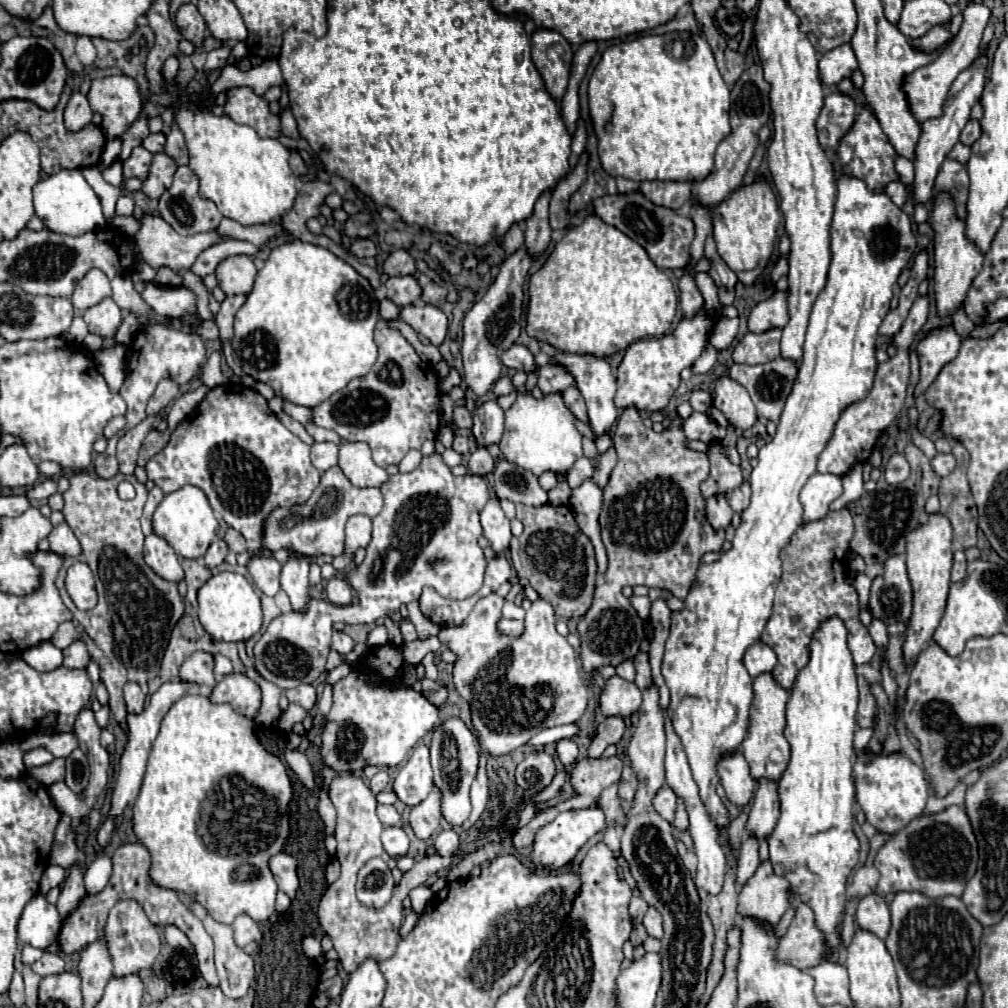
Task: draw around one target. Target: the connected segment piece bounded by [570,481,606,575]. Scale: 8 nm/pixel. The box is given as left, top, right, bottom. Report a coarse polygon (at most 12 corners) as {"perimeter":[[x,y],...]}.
{"perimeter":[[584,481],[572,491],[578,527],[596,549],[598,575],[606,573],[606,549],[598,515],[602,491]]}

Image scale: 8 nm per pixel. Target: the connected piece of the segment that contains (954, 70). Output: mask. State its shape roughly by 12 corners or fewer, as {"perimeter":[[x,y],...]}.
{"perimeter":[[970,3],[952,45],[906,77],[918,121],[942,115],[950,85],[978,57],[990,9]]}

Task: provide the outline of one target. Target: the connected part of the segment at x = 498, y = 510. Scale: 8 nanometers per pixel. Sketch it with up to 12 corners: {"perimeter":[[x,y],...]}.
{"perimeter":[[498,497],[480,513],[484,537],[496,553],[510,545],[510,521]]}

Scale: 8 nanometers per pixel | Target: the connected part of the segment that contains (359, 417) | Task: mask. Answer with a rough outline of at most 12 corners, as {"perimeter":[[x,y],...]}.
{"perimeter":[[378,321],[378,361],[312,409],[398,465],[440,427],[438,377]]}

